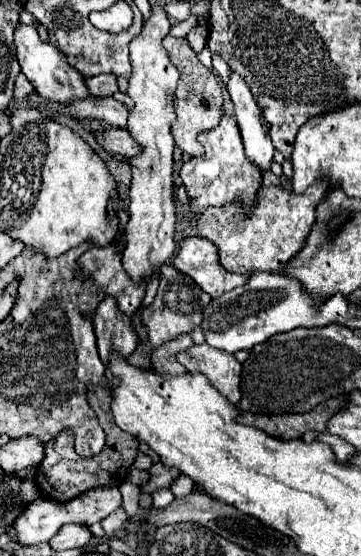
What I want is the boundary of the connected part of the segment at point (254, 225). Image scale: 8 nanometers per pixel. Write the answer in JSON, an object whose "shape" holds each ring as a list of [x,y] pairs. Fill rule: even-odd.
{"shape":[[[316,179],[302,195],[286,191],[282,185],[260,187],[254,205],[248,209],[240,201],[226,203],[224,207],[206,207],[198,217],[198,235],[212,241],[218,247],[220,263],[232,273],[250,275],[252,271],[280,273],[284,263],[300,251],[310,227],[314,223],[314,209],[326,197],[328,179]]]}

